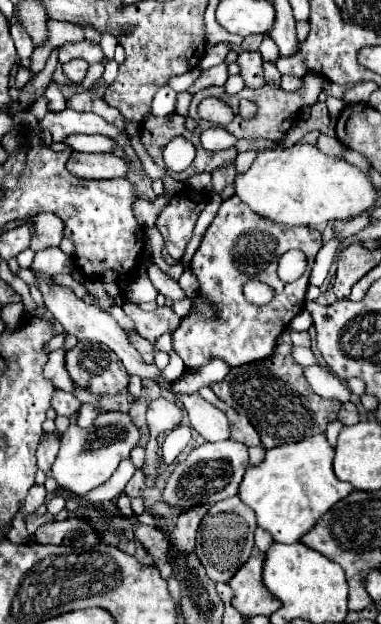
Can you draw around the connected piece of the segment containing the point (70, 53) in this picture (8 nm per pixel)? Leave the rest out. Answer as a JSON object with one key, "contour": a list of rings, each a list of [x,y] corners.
{"contour":[[[81,41],[81,43],[71,43],[71,45],[63,45],[59,49],[59,63],[67,63],[71,59],[85,59],[89,65],[99,63],[103,59],[101,47],[89,41]]]}

